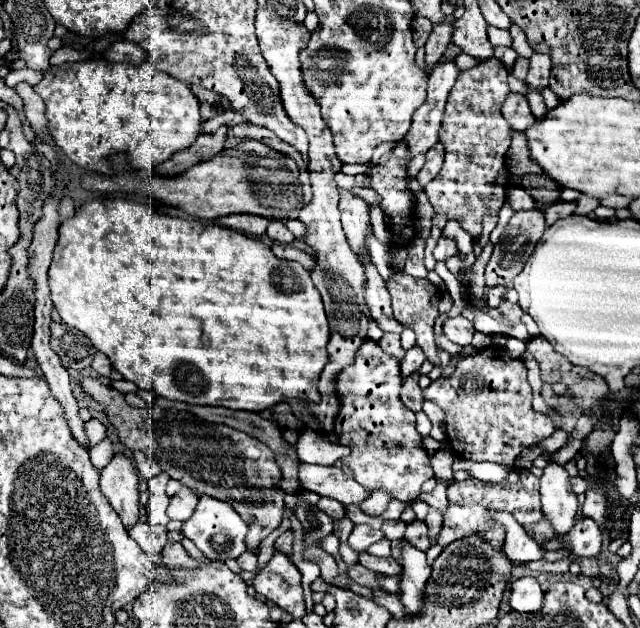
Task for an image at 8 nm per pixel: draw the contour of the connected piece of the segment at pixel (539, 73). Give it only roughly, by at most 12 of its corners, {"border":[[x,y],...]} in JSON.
{"border":[[532,55],[526,85],[534,91],[548,87],[550,57]]}

